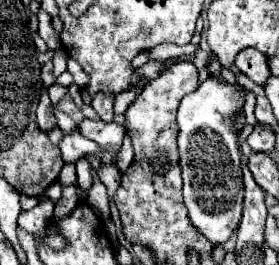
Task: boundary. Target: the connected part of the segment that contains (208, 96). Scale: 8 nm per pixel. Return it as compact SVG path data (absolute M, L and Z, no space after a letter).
M206 79L200 87L186 95L178 109L178 147L184 177L184 203L192 225L214 245L228 241L242 215L242 169L238 135L232 131L230 117L244 107L246 91L230 83Z

